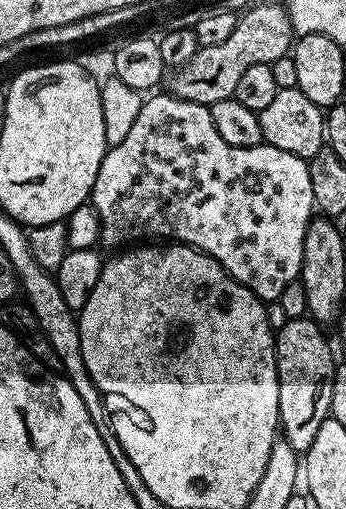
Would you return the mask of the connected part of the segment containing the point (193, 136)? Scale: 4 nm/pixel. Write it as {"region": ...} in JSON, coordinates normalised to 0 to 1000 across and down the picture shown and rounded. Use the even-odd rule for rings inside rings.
{"region":[[[497,183],[454,185],[434,185],[410,200],[402,230],[387,250],[367,259],[367,271],[350,283],[312,291],[298,308],[298,324],[286,324],[286,348],[275,348],[263,403],[292,436],[289,475],[306,477],[315,485],[338,485],[327,489],[361,489],[376,481],[416,479],[422,473],[497,473],[512,481],[558,485],[566,493],[604,501],[671,548],[699,556],[746,587],[809,589],[818,568],[829,568],[829,560],[861,554],[876,521],[876,466],[887,466],[887,442],[910,422],[890,318],[853,308],[853,301],[818,301],[818,293],[795,293],[763,277],[743,289],[656,285],[656,277],[633,269],[633,253],[621,253],[621,238],[610,238],[610,222],[598,210],[564,198],[529,198]]]}

